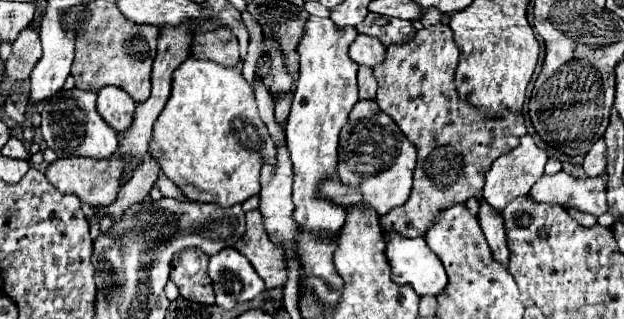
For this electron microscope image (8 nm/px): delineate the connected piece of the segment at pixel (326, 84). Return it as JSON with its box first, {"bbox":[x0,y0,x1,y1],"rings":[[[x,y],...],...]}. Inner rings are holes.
{"bbox":[286,16,358,290],"rings":[[[308,16],[304,26],[304,36],[298,42],[298,56],[300,56],[300,78],[294,92],[292,110],[286,122],[286,144],[290,150],[290,158],[294,164],[294,220],[304,226],[304,232],[298,236],[300,260],[302,270],[314,276],[324,278],[336,290],[342,288],[340,278],[336,276],[332,254],[336,250],[334,234],[342,228],[346,220],[344,208],[332,204],[330,200],[318,198],[318,186],[324,178],[336,176],[336,148],[338,148],[338,134],[348,120],[352,106],[358,102],[358,86],[356,86],[356,72],[358,66],[350,60],[348,48],[356,38],[354,28],[336,26],[330,18]],[[326,230],[330,234],[328,240],[320,240],[314,234]]]}

